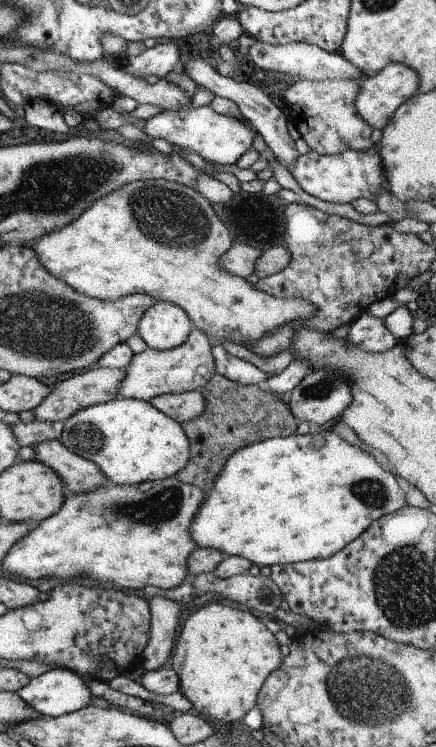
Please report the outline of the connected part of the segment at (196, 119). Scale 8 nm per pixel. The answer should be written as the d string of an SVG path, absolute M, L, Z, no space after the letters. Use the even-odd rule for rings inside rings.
M210 105L198 107L196 110L188 108L178 112L166 110L152 119L146 119L142 131L151 138L150 140L164 138L166 142L173 144L174 149L192 149L204 160L220 164L220 166L236 164L238 158L252 148L254 139L257 137L257 130L243 116L239 119L222 115L215 112Z

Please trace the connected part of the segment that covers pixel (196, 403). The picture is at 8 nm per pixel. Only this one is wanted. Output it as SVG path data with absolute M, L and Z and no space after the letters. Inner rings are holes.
M201 389L183 393L166 393L150 400L160 412L181 425L198 418L205 411L205 398Z

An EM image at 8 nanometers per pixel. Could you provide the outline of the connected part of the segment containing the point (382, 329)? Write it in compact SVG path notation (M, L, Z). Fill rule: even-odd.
M367 316L354 320L347 337L351 347L366 352L386 352L397 342L385 325L385 320Z

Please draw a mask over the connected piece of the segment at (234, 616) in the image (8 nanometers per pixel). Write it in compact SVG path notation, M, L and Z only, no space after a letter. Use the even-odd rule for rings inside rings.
M207 604L204 608L192 612L184 626L182 626L182 632L178 636L178 644L176 644L176 650L172 654L169 665L176 671L176 674L179 676L180 688L179 692L183 694L190 702L191 705L195 708L200 714L204 716L209 716L209 718L216 718L216 720L222 720L222 722L236 722L236 720L242 721L244 716L249 710L252 710L257 704L257 696L259 690L262 688L266 679L274 672L279 666L283 663L284 656L280 653L280 645L276 641L274 634L268 630L266 625L264 625L254 614L248 612L248 610L241 610L238 608L230 608L230 606L225 606L224 604Z

